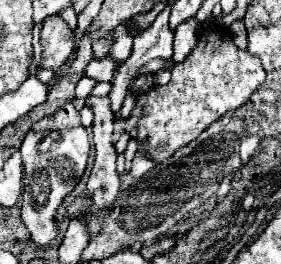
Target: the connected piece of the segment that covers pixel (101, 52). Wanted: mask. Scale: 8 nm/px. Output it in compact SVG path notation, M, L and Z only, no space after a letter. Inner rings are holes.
M104 37L104 39L98 39L92 49L94 49L94 59L104 59L110 55L110 47L114 43L114 37Z

